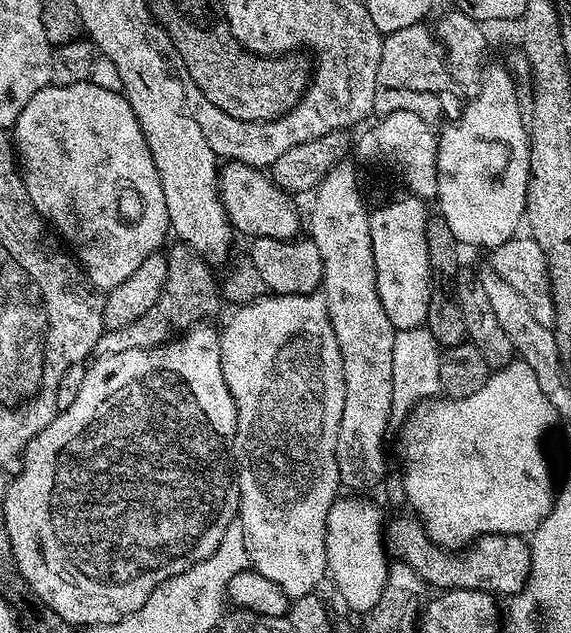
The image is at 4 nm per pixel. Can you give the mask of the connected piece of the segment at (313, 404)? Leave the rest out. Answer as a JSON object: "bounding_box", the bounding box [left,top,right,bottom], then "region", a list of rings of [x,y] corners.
{"bounding_box":[220,293,346,599],"region":[[[323,293],[315,294],[273,294],[237,305],[228,318],[220,335],[220,363],[226,388],[236,405],[236,433],[232,436],[232,456],[236,471],[236,487],[240,493],[238,525],[242,528],[242,540],[246,540],[246,552],[251,569],[257,570],[266,580],[274,580],[286,592],[288,599],[301,598],[313,593],[315,582],[325,580],[329,573],[326,554],[327,513],[342,490],[336,445],[338,444],[338,424],[342,424],[342,407],[346,404],[346,376],[342,364],[342,352],[338,348],[338,336],[330,324]]]}

